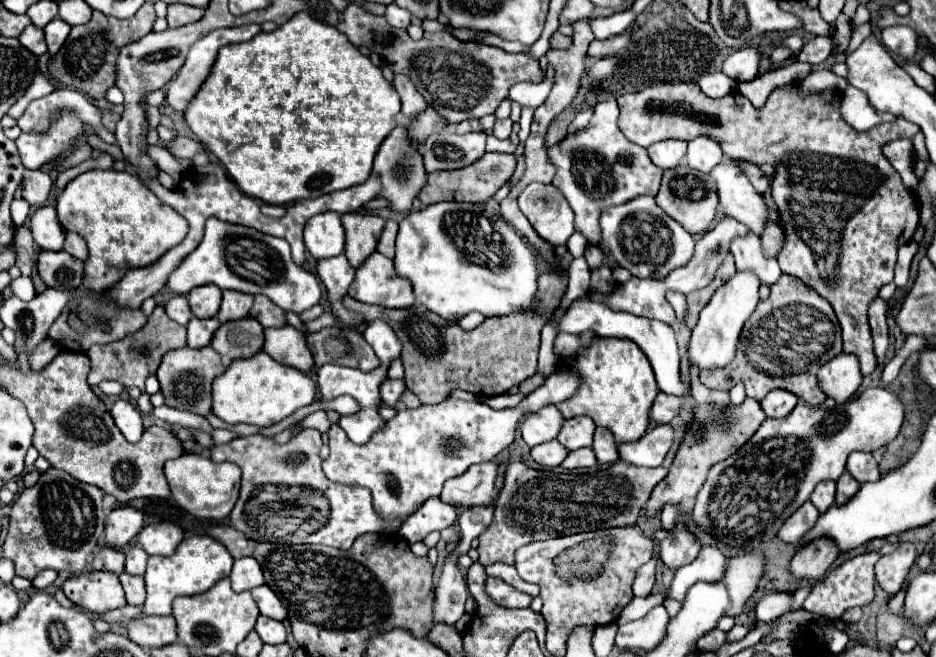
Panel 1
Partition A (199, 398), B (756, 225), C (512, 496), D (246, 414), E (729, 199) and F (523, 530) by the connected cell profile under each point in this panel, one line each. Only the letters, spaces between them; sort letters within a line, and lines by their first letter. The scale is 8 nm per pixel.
A
B E
C F
D

